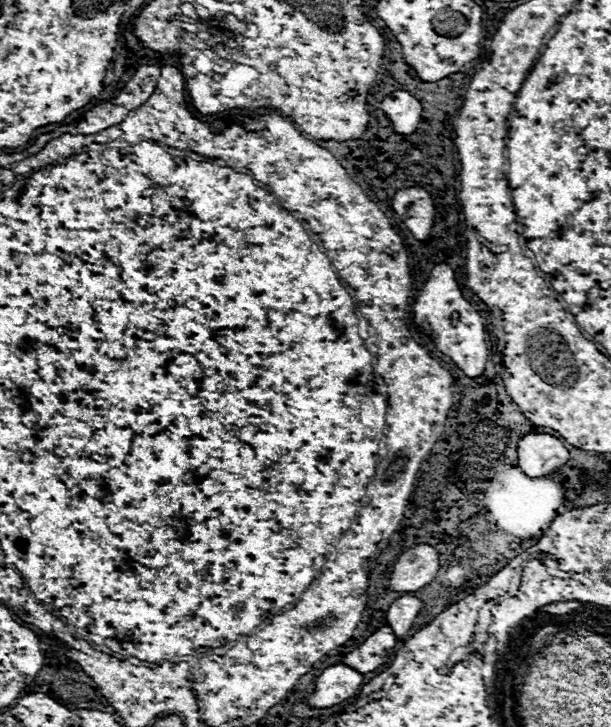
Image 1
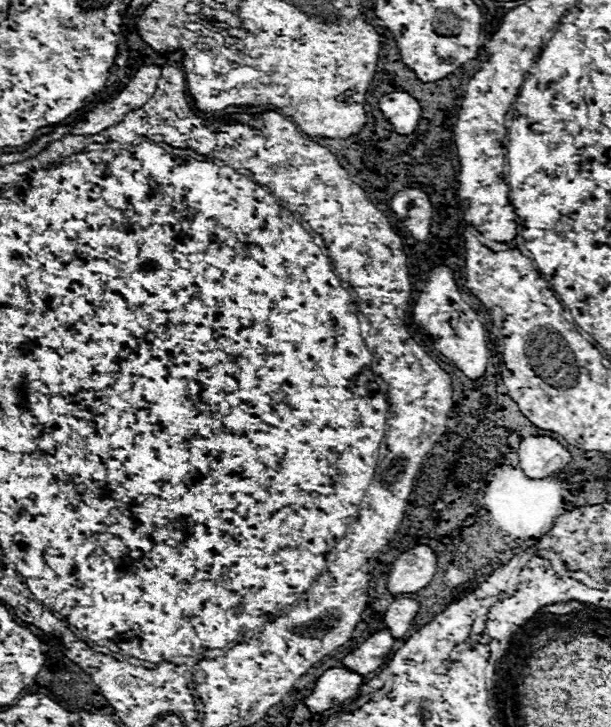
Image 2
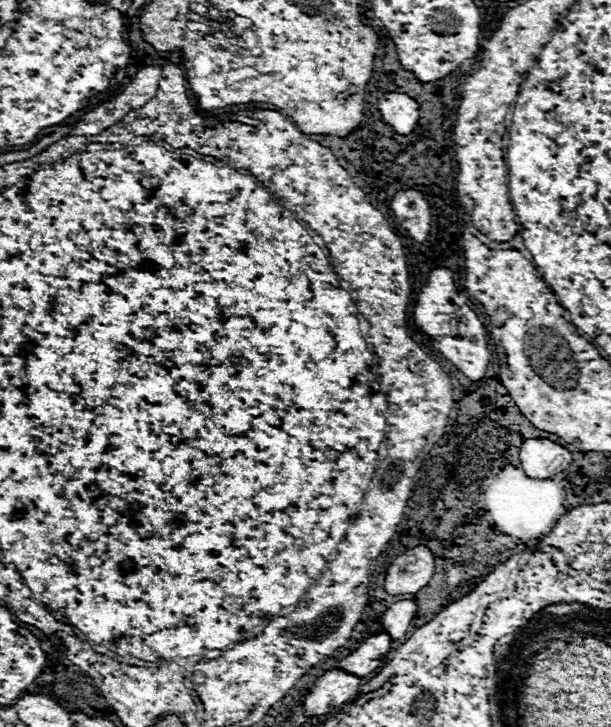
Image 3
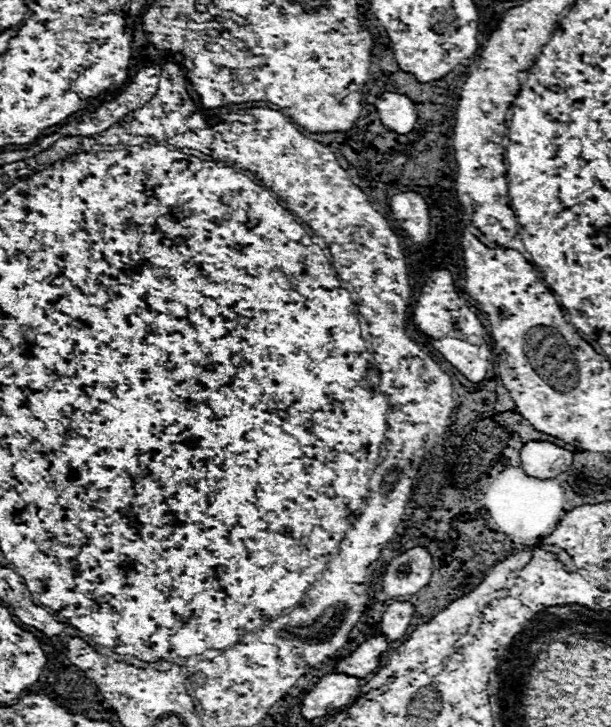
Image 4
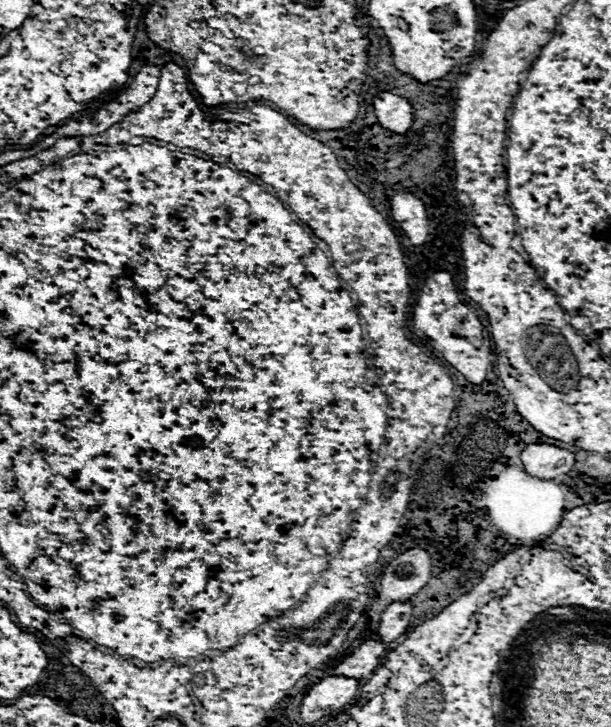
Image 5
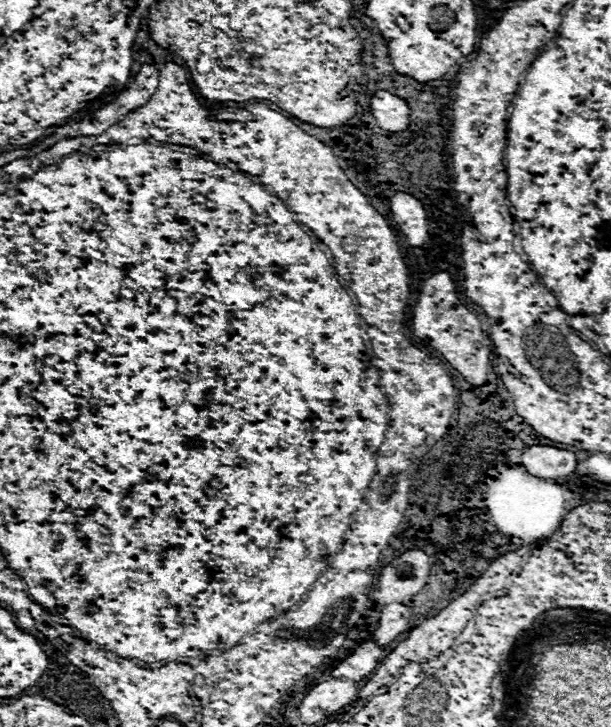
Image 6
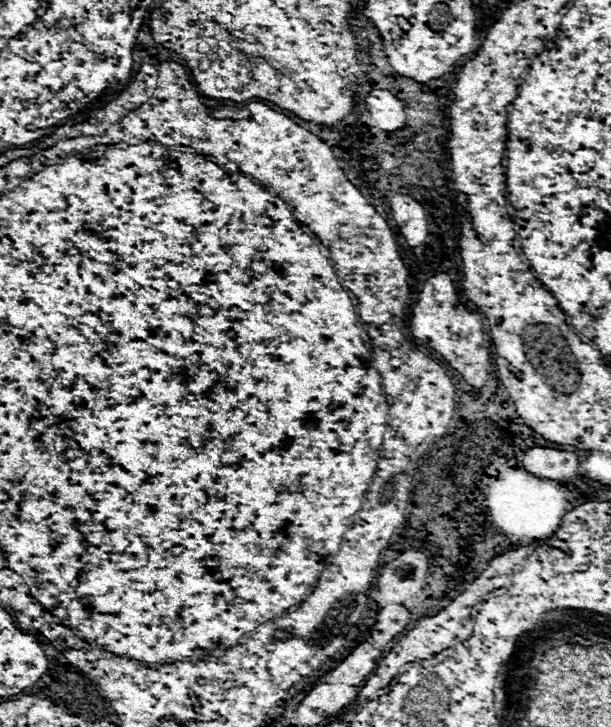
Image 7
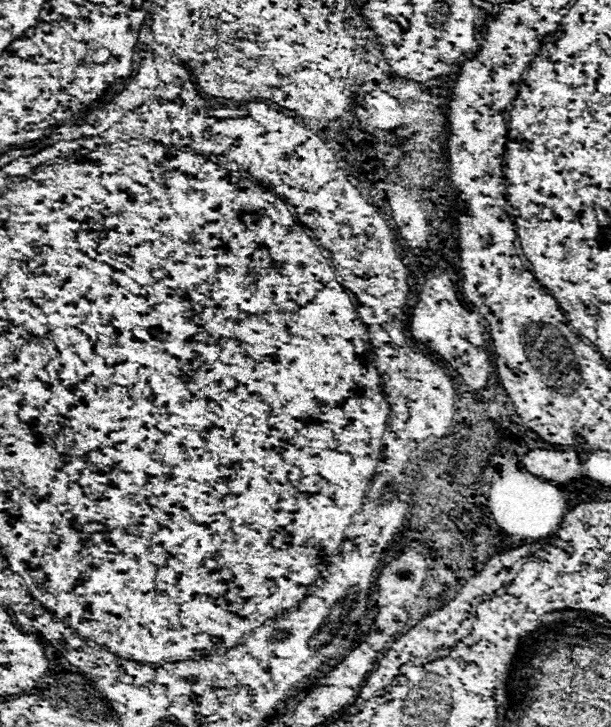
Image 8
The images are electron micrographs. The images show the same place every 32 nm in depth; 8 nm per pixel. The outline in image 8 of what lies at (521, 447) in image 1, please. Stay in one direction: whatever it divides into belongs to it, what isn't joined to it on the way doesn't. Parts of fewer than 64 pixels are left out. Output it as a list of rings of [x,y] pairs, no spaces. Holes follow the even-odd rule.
[[[534,448],[524,456],[524,468],[534,476],[540,476],[544,480],[554,480],[560,484],[583,476],[582,462],[575,450]]]

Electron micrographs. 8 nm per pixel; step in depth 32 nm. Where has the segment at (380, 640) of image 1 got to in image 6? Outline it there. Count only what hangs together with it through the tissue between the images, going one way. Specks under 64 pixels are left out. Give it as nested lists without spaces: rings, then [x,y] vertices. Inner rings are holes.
[[[364,642],[332,670],[332,678],[360,682],[362,678],[366,678],[378,668],[384,656],[386,656],[384,648],[380,648],[374,642]]]

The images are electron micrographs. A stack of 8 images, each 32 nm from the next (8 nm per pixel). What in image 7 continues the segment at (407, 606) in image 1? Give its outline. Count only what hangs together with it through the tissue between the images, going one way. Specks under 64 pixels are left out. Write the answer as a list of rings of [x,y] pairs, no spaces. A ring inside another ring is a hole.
[[[390,604],[386,608],[382,608],[378,622],[370,634],[370,642],[376,648],[386,648],[398,634],[406,632],[410,622],[410,612],[408,608],[400,606],[400,604]]]

